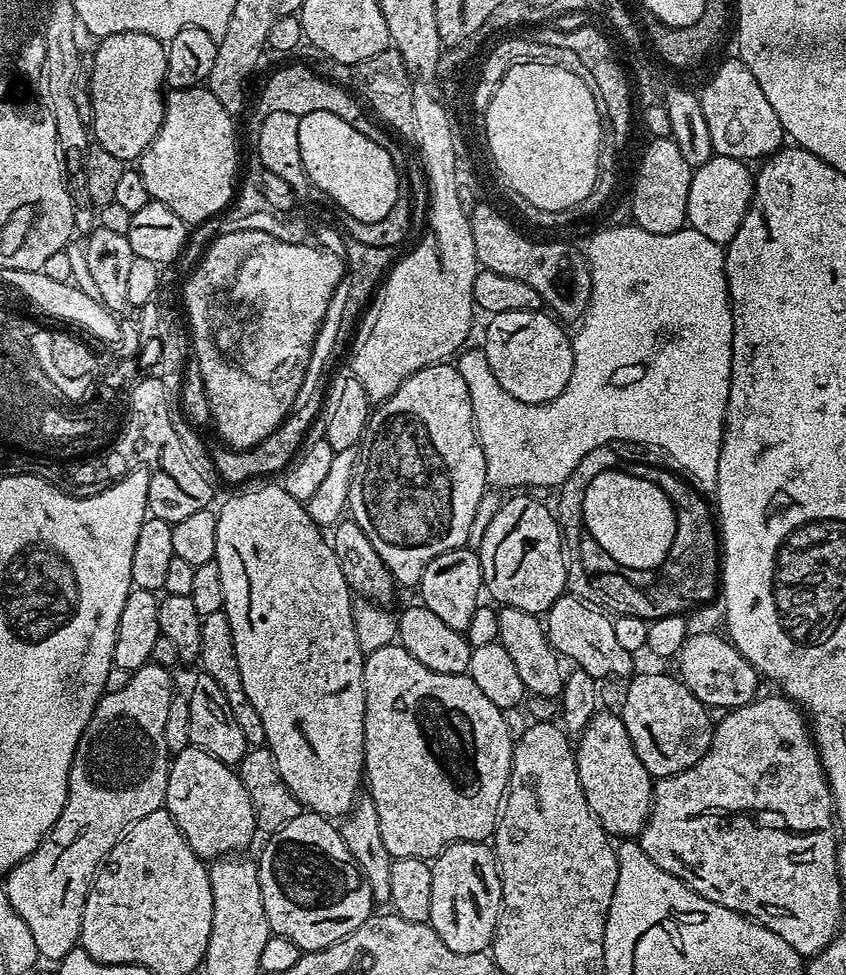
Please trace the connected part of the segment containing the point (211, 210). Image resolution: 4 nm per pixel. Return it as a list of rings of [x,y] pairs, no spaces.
[[[206,86],[178,88],[167,93],[164,101],[162,126],[150,142],[150,146],[138,161],[138,171],[142,182],[146,182],[149,197],[174,210],[178,218],[189,226],[203,224],[205,220],[219,217],[233,203],[236,184],[236,128],[232,125],[233,113],[228,112],[214,98]]]

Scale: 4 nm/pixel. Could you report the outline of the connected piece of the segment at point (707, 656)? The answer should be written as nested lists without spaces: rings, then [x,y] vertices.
[[[693,631],[680,648],[678,676],[709,709],[731,710],[757,699],[758,673],[754,666],[750,666],[750,662],[746,662],[746,658],[742,658],[731,640],[720,636],[715,636],[712,632]]]

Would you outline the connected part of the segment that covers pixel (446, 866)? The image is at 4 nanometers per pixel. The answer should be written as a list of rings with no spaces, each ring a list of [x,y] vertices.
[[[460,840],[445,848],[432,864],[428,923],[450,950],[458,950],[458,954],[483,952],[496,934],[503,898],[495,851],[484,842]]]

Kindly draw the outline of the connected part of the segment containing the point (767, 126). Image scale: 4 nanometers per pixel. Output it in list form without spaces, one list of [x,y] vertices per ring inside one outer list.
[[[739,58],[728,60],[708,80],[698,95],[702,102],[702,114],[706,114],[706,126],[710,126],[710,142],[717,156],[734,158],[745,162],[763,161],[774,152],[779,152],[785,143],[784,127],[774,114],[762,86],[754,79],[754,74]]]

